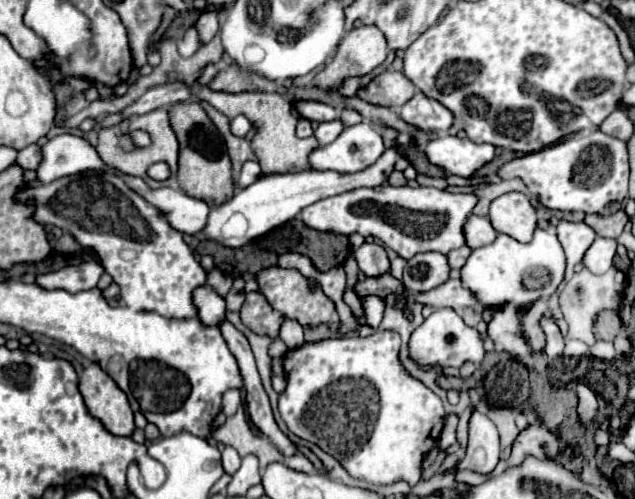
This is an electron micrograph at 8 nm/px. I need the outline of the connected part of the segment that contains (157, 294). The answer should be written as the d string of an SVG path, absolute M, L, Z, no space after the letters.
M85 171L77 173L71 177L61 177L49 185L39 185L39 187L29 187L23 193L17 195L21 201L25 199L35 199L37 209L35 209L35 219L43 225L51 223L57 225L65 231L69 231L77 243L83 247L93 249L99 259L103 261L103 269L113 277L113 281L121 287L121 299L127 307L135 311L155 311L163 317L195 317L197 311L191 303L191 291L199 285L205 283L205 269L197 263L193 251L185 245L183 235L175 231L165 217L151 205L147 203L139 193L129 189L125 181L111 173L111 171Z

